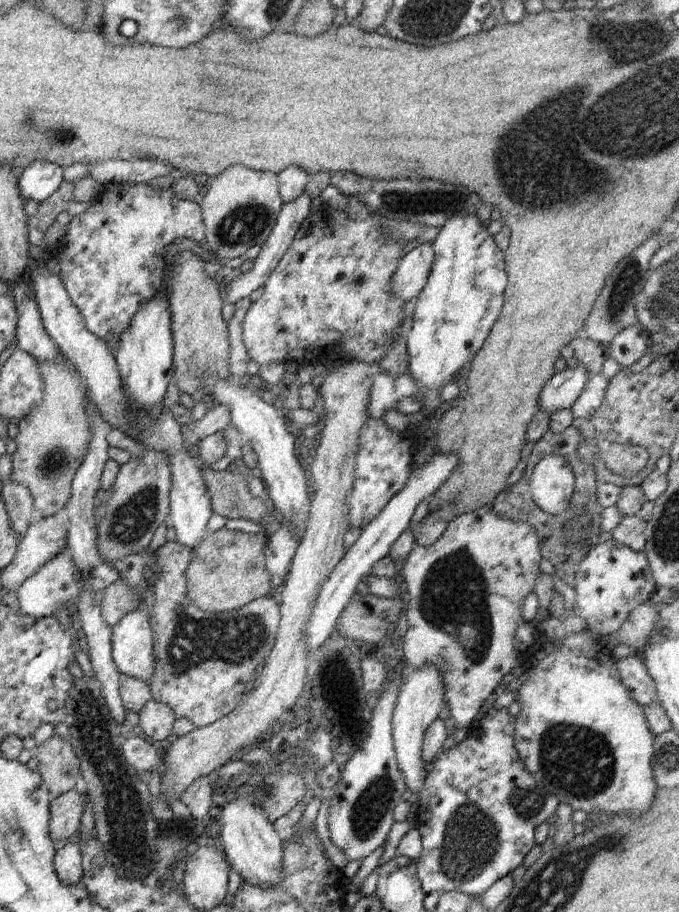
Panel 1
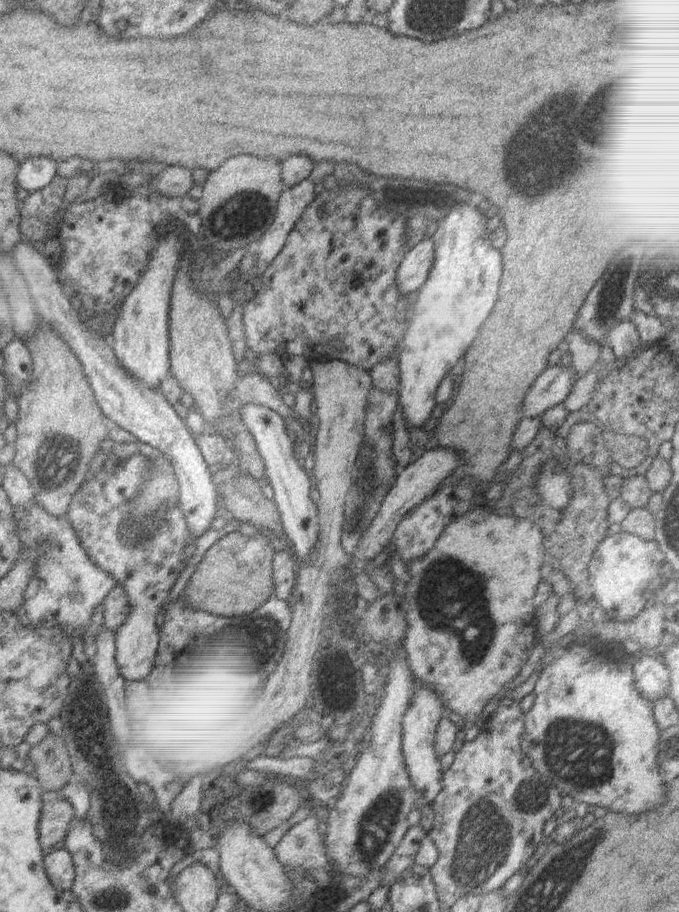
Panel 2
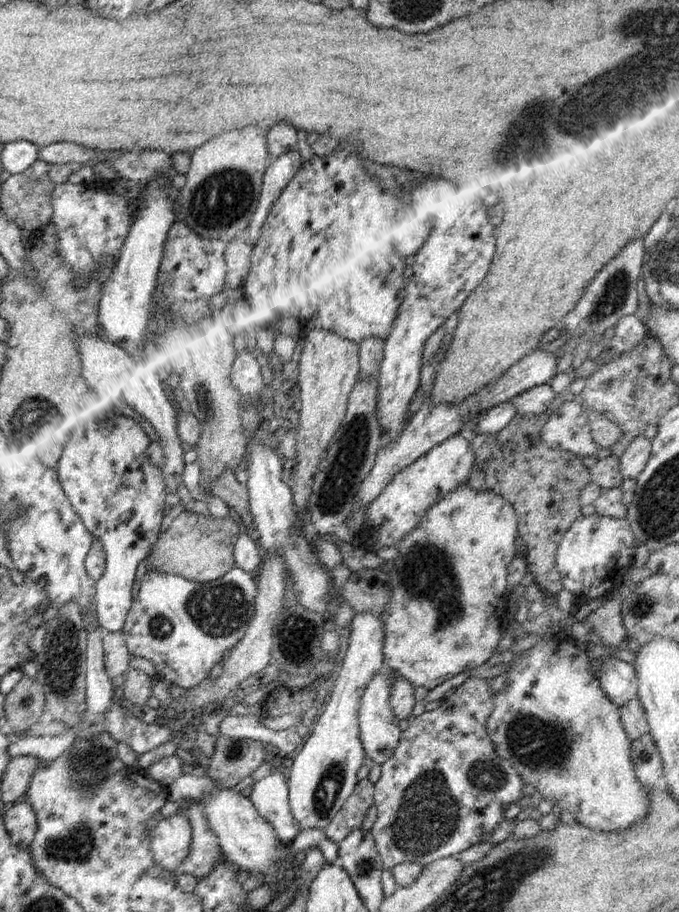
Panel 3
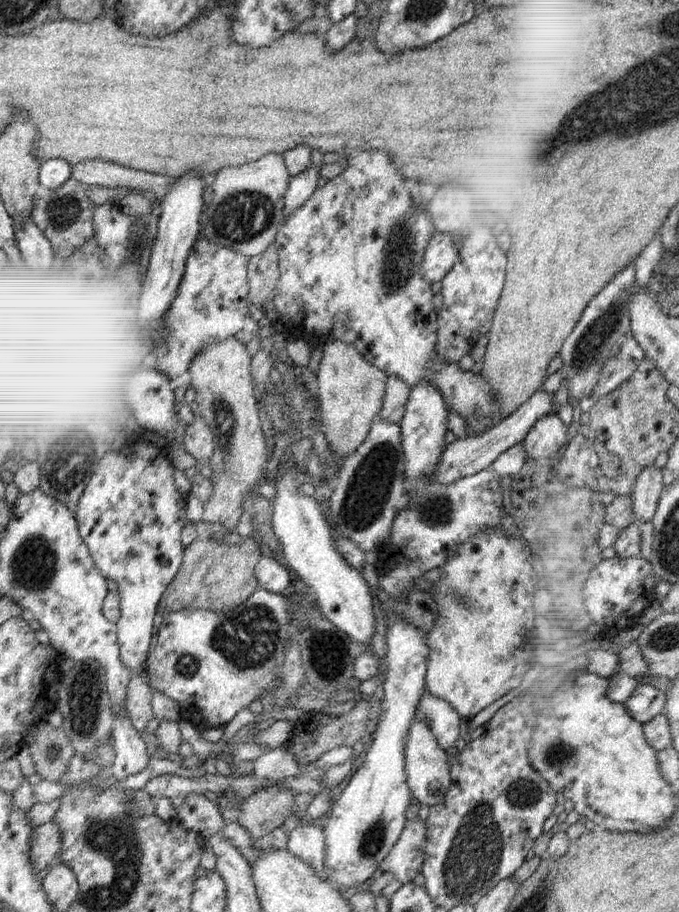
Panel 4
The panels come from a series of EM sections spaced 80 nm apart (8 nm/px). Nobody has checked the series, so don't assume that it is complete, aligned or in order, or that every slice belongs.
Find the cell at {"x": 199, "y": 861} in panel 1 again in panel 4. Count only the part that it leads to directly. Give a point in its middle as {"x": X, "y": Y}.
{"x": 209, "y": 891}

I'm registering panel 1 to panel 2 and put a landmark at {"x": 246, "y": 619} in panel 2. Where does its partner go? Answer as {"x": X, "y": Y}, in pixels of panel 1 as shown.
{"x": 238, "y": 613}

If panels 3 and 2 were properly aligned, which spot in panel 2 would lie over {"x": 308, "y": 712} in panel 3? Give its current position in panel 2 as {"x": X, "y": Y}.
{"x": 347, "y": 755}

